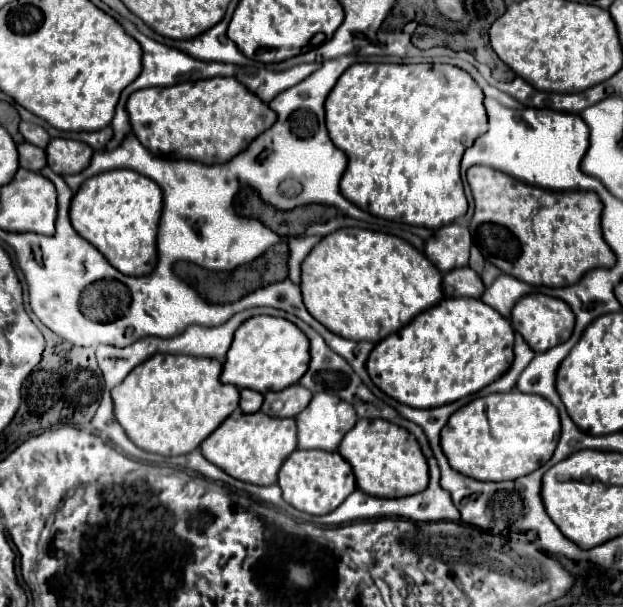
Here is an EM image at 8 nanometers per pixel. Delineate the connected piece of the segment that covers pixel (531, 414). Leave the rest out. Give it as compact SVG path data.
M505 392L471 400L441 430L441 448L453 470L475 480L515 480L543 466L561 436L559 414L541 396Z

